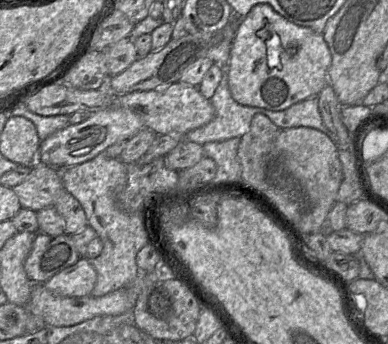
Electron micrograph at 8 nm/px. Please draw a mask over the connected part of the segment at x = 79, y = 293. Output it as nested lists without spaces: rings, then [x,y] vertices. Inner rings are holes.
[[[81,257],[75,264],[63,269],[43,285],[50,292],[66,297],[84,297],[92,293],[97,280],[91,262]]]

